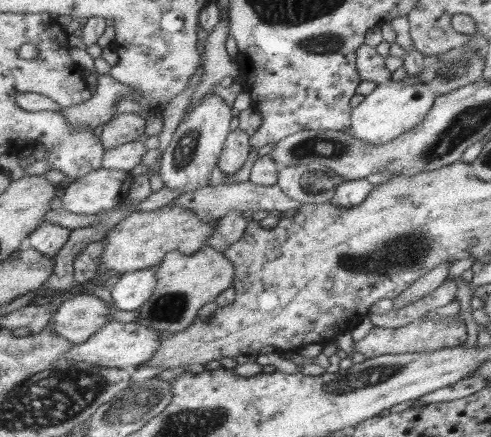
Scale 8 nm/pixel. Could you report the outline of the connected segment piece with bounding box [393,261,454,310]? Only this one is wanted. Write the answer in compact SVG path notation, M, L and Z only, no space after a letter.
M447 261L439 264L430 272L422 275L416 282L404 289L393 299L394 310L404 309L407 304L417 301L419 298L428 296L436 290L444 281L447 280L449 268L454 261Z

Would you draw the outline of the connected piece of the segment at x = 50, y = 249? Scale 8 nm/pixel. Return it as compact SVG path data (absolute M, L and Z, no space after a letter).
M40 224L26 239L28 247L38 250L44 256L54 259L56 252L68 242L70 229L56 224Z

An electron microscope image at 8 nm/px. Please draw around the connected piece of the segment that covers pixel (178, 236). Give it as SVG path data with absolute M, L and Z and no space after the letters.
M182 206L163 207L152 212L132 212L104 237L104 251L98 271L125 273L156 268L168 252L190 256L206 246L215 231L217 220L200 220L192 210Z

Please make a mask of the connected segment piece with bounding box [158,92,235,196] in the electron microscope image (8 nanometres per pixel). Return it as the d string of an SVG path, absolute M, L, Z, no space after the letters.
M214 92L206 95L198 104L195 104L191 108L189 115L183 116L176 132L168 142L168 146L163 150L162 158L159 161L161 167L158 175L166 188L170 188L172 192L178 192L178 196L180 196L180 194L186 194L186 192L192 192L210 184L212 169L217 165L228 133L235 123L230 110L231 108Z

